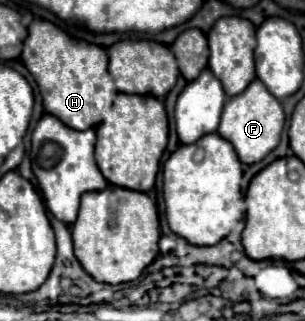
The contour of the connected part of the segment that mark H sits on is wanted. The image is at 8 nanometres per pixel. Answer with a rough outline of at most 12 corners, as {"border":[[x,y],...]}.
{"border":[[48,21],[30,23],[20,58],[46,113],[92,129],[120,93],[108,49]]}

